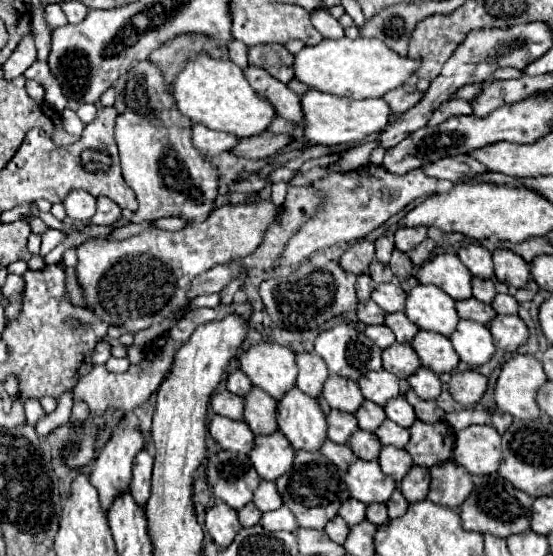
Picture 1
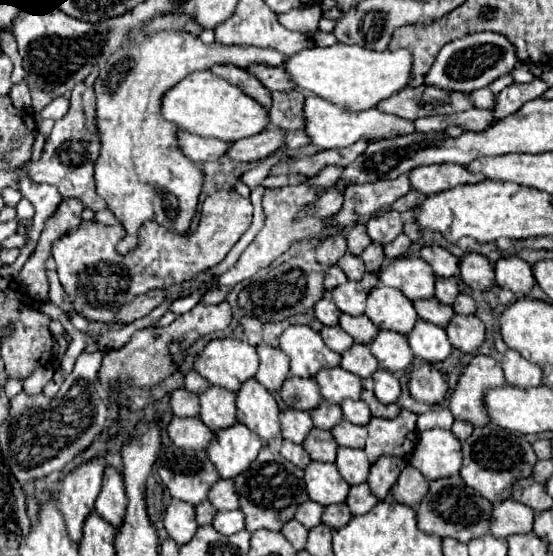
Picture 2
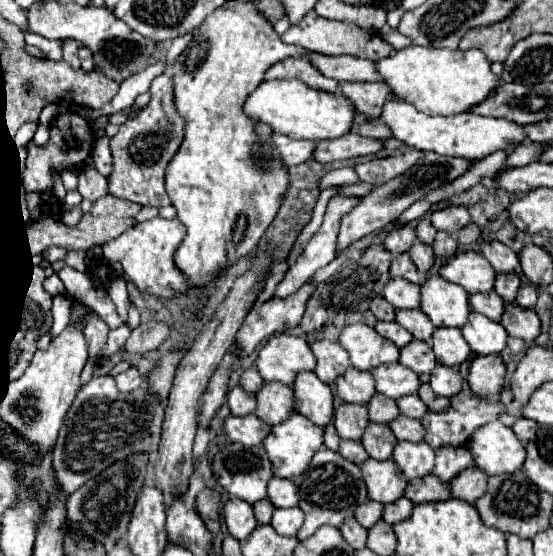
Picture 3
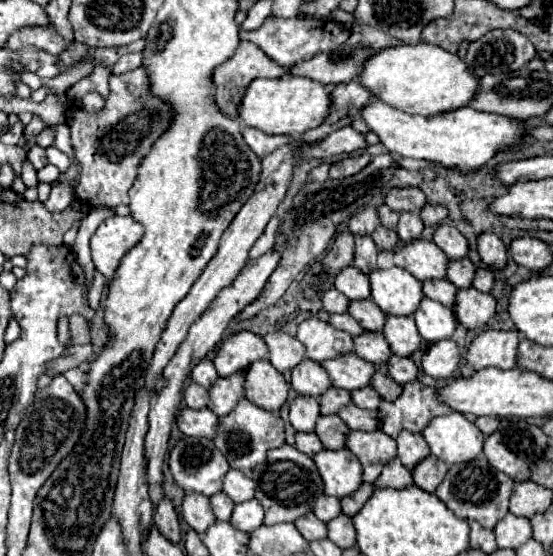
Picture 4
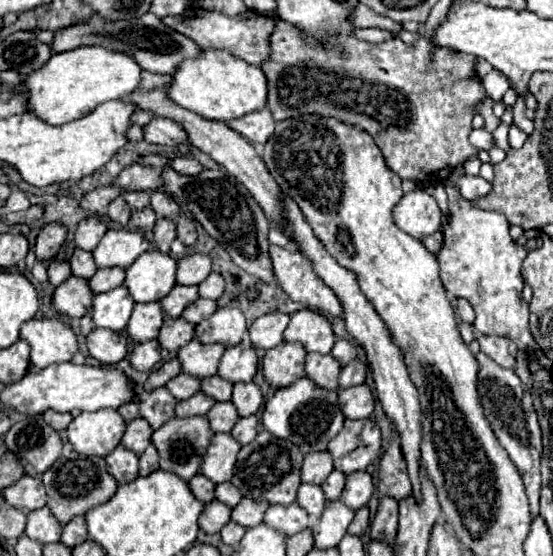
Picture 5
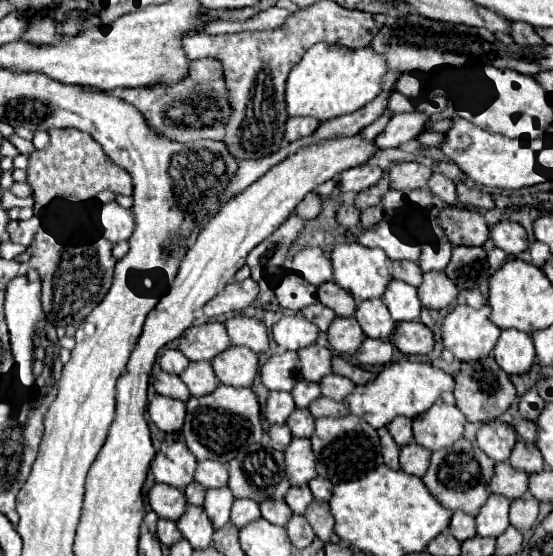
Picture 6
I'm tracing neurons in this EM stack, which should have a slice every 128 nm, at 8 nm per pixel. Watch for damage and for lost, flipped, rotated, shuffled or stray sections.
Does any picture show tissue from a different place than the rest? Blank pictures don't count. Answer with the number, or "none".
none

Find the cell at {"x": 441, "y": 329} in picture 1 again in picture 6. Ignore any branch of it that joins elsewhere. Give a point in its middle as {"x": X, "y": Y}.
{"x": 364, "y": 272}

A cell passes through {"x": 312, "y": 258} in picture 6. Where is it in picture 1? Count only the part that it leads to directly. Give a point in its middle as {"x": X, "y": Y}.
{"x": 391, "y": 298}

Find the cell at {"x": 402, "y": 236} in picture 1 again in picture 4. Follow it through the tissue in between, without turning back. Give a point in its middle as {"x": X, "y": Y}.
{"x": 400, "y": 199}

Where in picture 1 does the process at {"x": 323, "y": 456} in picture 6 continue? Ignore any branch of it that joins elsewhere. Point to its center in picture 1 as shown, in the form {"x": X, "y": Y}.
{"x": 395, "y": 462}

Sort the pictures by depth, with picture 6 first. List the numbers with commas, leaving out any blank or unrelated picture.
6, 5, 4, 3, 2, 1

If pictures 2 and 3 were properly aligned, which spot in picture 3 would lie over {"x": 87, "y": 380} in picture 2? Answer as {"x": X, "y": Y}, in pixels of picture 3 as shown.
{"x": 154, "y": 381}

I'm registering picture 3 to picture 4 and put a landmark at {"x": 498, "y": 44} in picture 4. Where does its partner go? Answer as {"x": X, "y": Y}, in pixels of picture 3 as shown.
{"x": 542, "y": 53}

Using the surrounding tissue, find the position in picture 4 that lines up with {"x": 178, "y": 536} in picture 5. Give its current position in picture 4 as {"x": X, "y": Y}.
{"x": 371, "y": 544}

